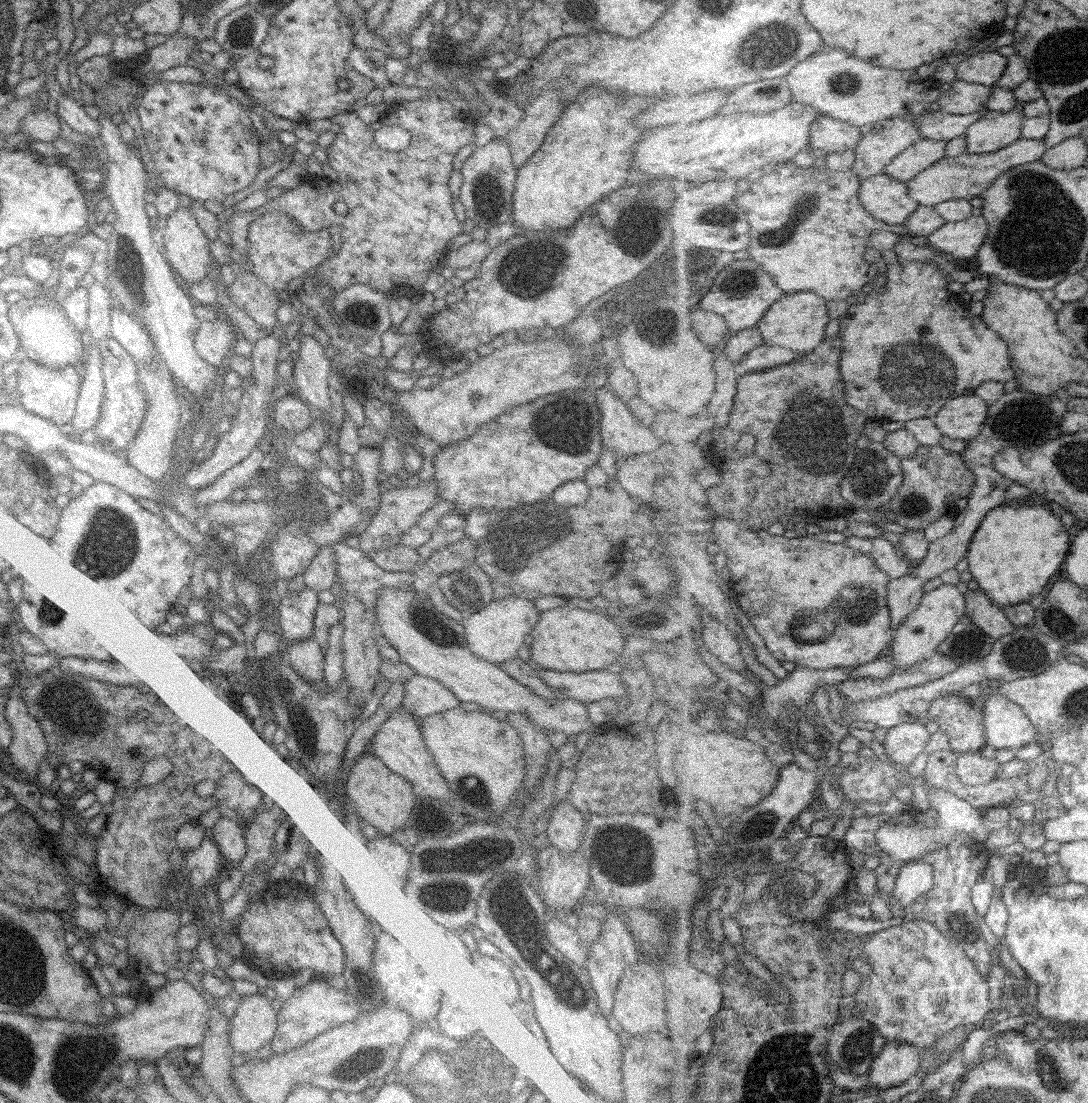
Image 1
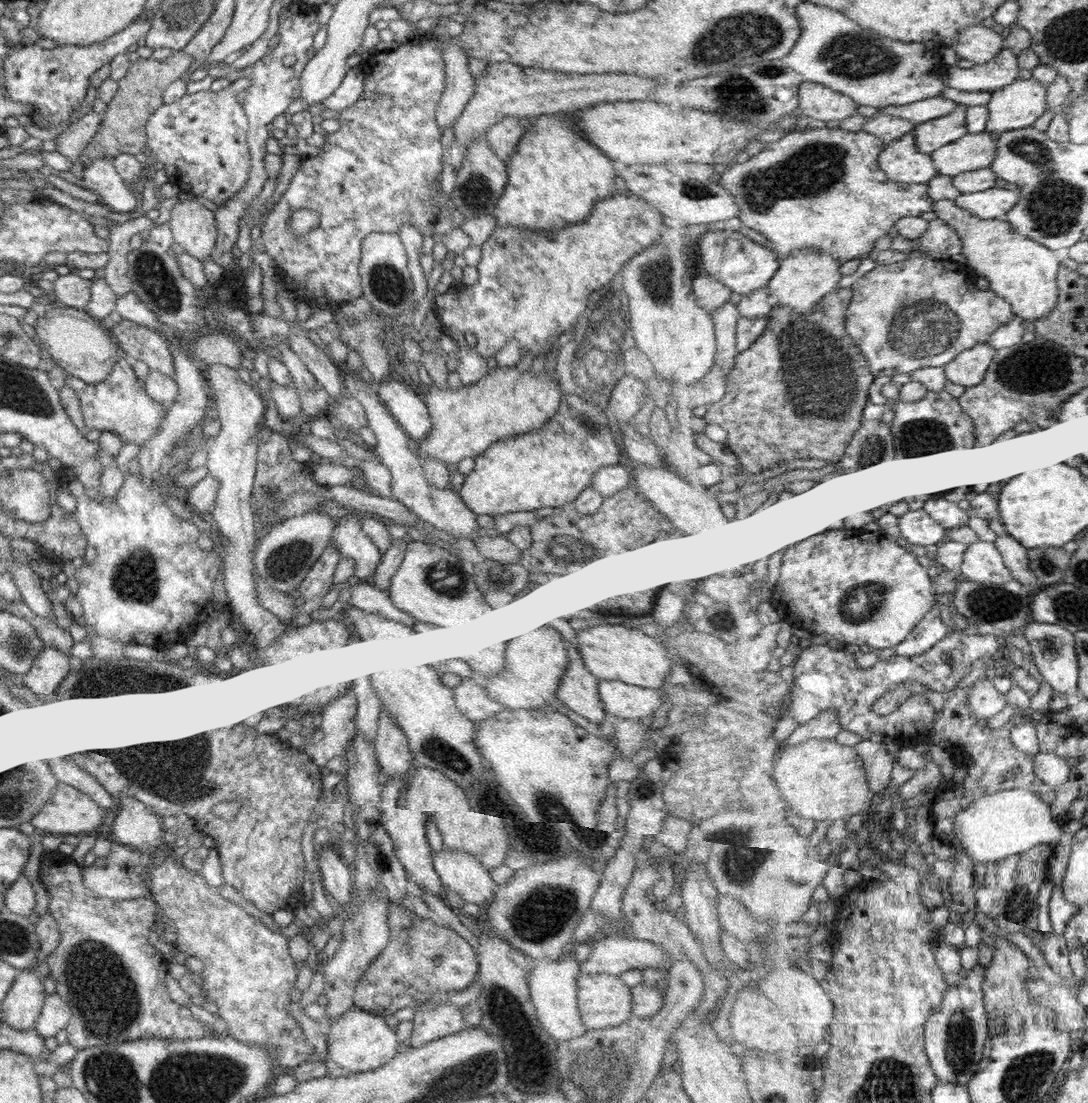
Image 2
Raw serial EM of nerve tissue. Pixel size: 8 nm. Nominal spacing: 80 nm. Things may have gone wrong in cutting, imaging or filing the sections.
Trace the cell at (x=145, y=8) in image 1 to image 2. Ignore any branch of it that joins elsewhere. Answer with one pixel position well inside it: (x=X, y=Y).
(x=176, y=21)

